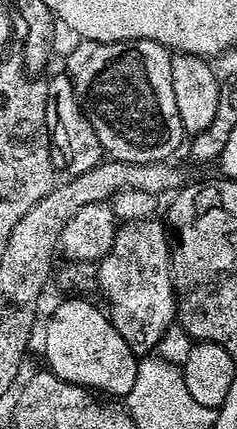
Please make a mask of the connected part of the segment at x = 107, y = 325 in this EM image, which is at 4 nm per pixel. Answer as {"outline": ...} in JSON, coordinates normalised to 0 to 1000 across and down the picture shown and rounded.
{"outline":[[[308,695],[274,699],[207,737],[190,755],[190,839],[203,865],[228,867],[249,881],[325,895],[342,904],[371,904],[409,918],[439,918],[460,928],[523,928],[540,923],[553,900],[570,900],[582,830],[502,788],[502,769],[460,748],[456,734],[426,727],[401,711],[359,699],[367,695]]]}

